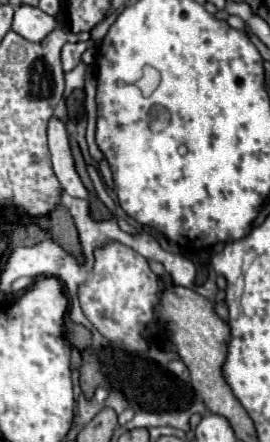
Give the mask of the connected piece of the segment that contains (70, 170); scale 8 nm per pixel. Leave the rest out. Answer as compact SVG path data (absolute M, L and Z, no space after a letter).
M51 118L47 134L49 134L49 152L51 152L53 170L61 182L63 190L75 198L87 198L89 194L87 194L87 190L75 170L65 124L59 118Z

